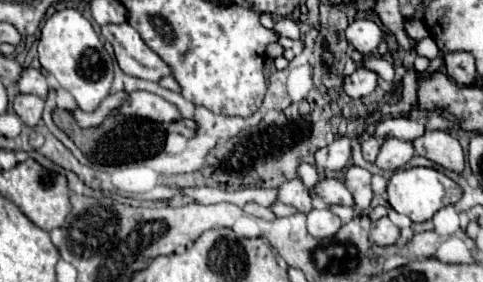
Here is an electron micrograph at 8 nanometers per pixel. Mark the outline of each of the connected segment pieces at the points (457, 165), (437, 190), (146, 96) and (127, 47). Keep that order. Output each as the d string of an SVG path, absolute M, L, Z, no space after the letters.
M426 130L426 134L422 134L422 138L416 138L412 144L420 156L426 156L428 160L442 168L454 170L458 174L464 170L462 146L448 132Z
M400 168L388 180L388 202L398 212L408 216L412 222L430 220L440 208L454 204L462 198L462 190L434 168Z
M130 92L130 96L112 110L110 116L142 116L142 118L150 118L154 122L174 122L180 118L178 110L174 104L166 102L164 98L152 94L152 92Z
M106 24L102 26L102 36L112 44L114 54L118 56L118 66L126 74L152 82L172 76L170 66L144 44L130 24Z

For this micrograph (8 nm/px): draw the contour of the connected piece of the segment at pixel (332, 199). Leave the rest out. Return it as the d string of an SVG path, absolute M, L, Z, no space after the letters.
M326 178L326 180L320 180L318 186L314 190L310 190L310 194L322 198L328 206L330 204L342 204L342 206L354 206L354 198L352 194L348 192L348 188L340 182L340 180L334 180L334 178Z

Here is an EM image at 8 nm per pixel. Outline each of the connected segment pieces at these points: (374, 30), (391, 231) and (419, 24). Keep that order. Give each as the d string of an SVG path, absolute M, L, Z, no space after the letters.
M356 20L346 28L346 38L362 56L370 56L382 42L382 30L372 20Z
M384 216L384 218L376 220L376 222L372 222L370 236L372 236L372 240L374 240L378 246L390 246L390 244L394 244L394 242L398 240L400 230L398 230L398 226L394 226L394 224L390 222L390 218Z
M408 19L405 20L404 28L407 34L414 40L419 41L422 38L429 36L428 29L424 20L420 19Z

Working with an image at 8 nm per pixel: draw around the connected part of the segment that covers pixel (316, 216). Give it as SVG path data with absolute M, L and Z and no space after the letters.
M328 208L308 212L308 232L314 238L328 238L330 234L336 234L340 228L342 220L336 214L332 214Z

